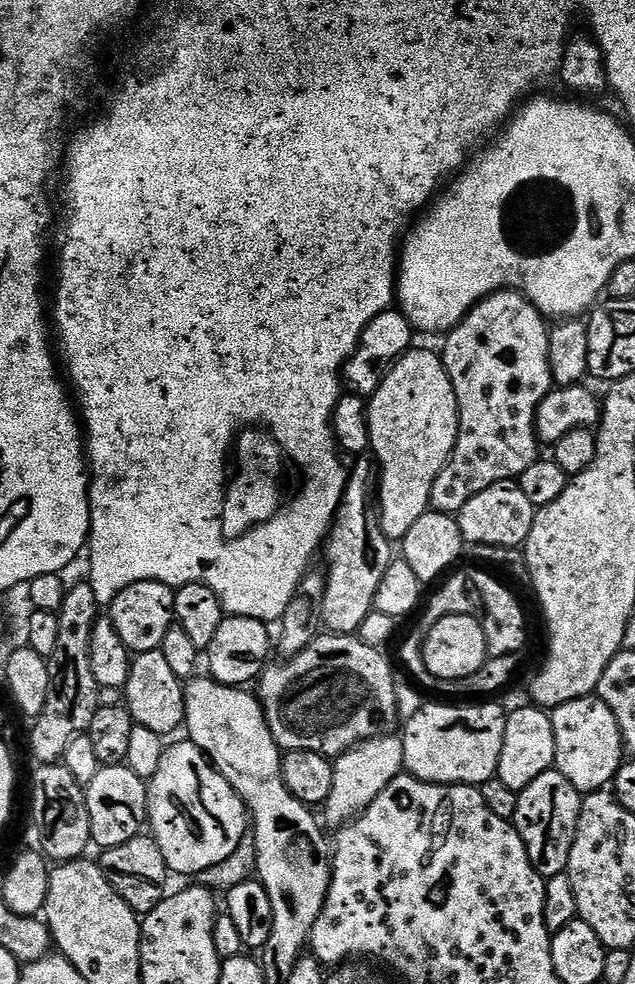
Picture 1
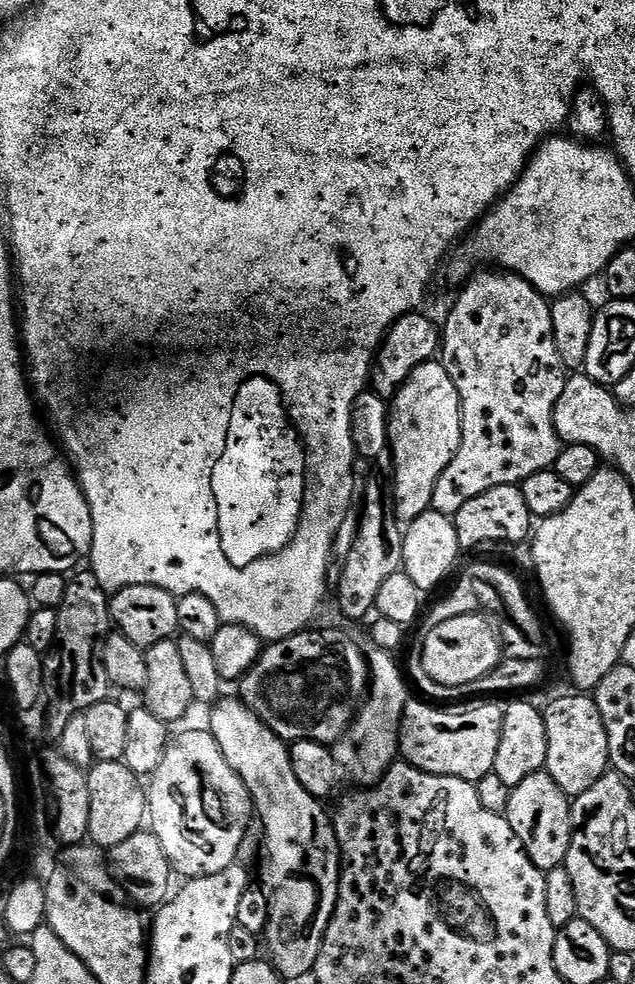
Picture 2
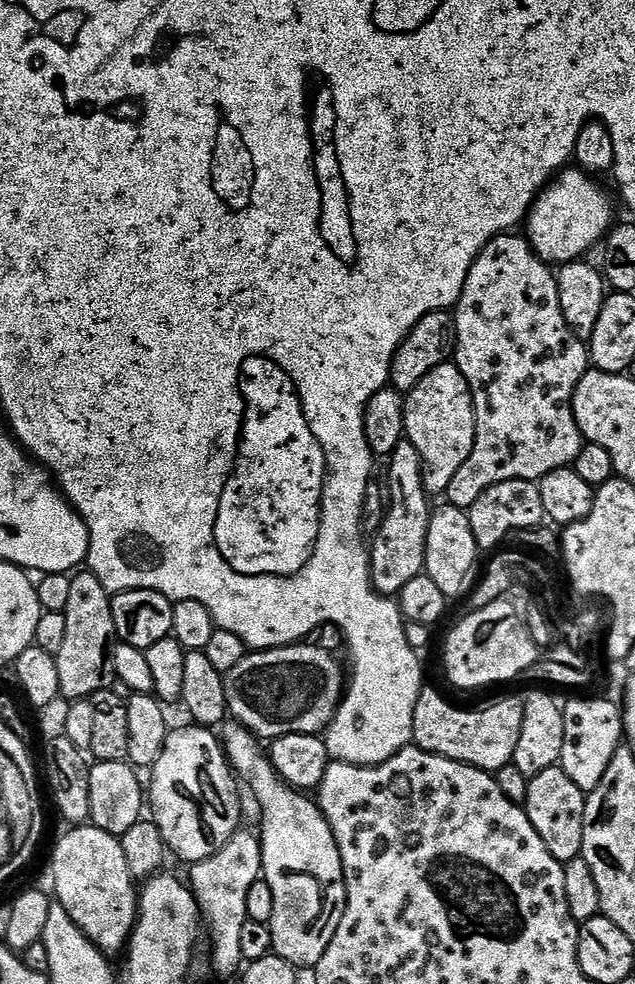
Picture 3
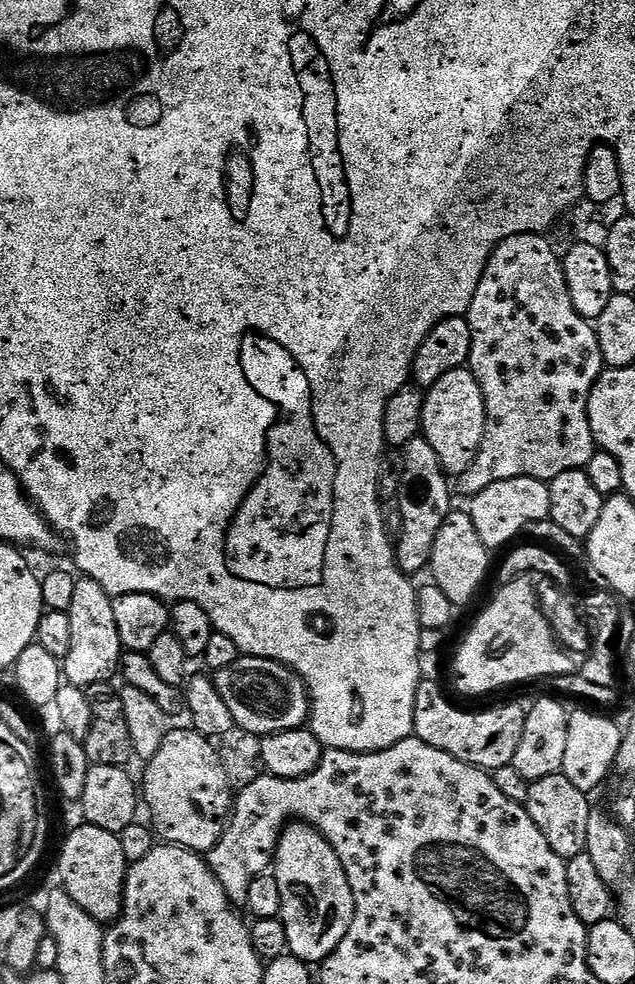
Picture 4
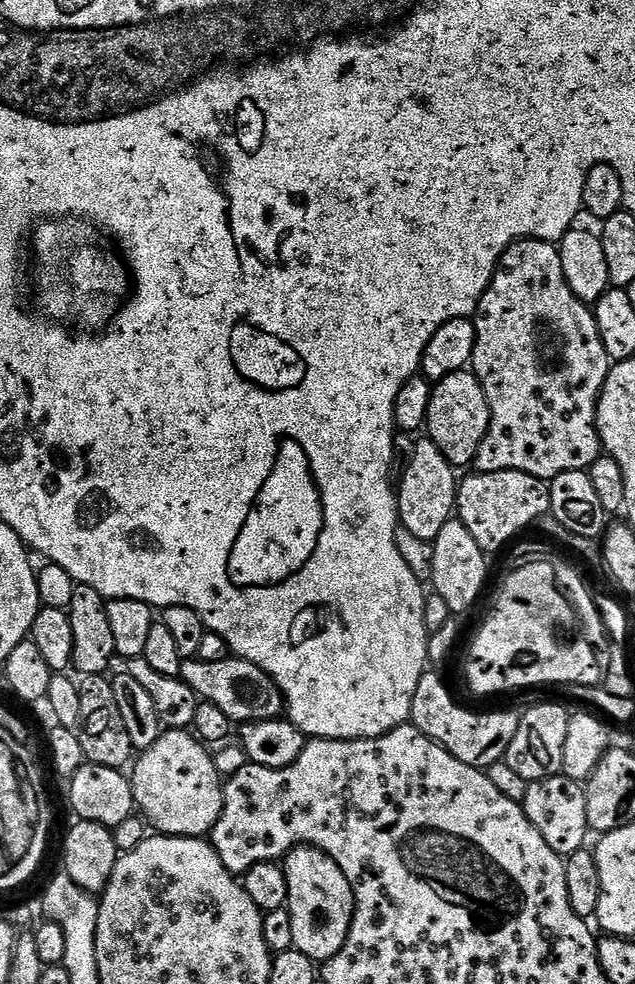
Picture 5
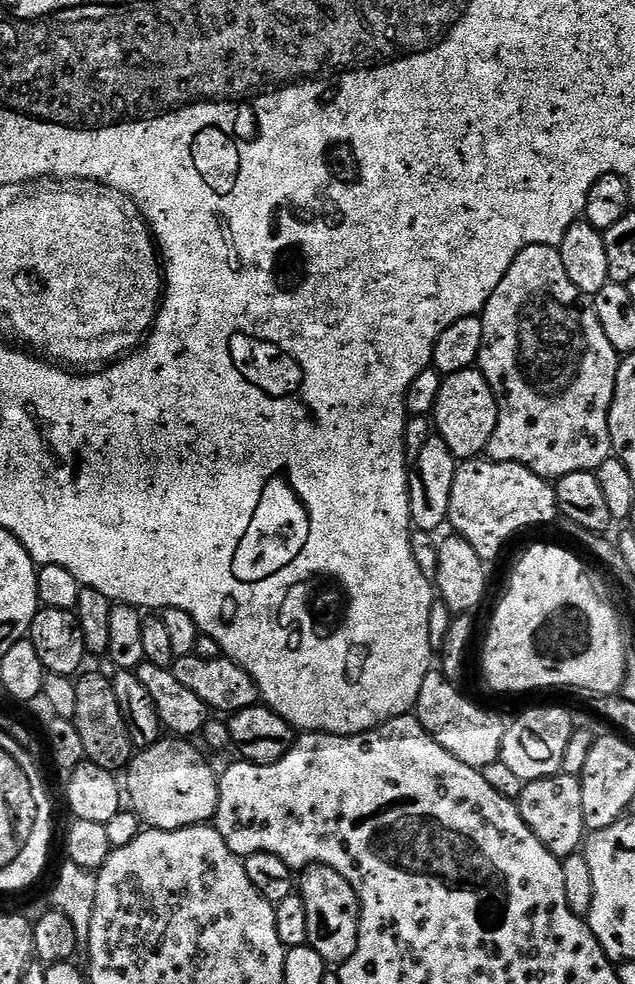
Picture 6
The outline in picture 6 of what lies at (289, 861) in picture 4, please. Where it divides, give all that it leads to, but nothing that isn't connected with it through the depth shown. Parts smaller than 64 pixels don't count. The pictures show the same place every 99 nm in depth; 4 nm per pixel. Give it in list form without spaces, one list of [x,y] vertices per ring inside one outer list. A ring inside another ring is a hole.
[[[311,864],[298,876],[298,895],[306,902],[306,924],[308,926],[307,944],[329,965],[345,964],[354,954],[361,939],[360,935],[360,900],[356,896],[354,886],[325,864]]]

